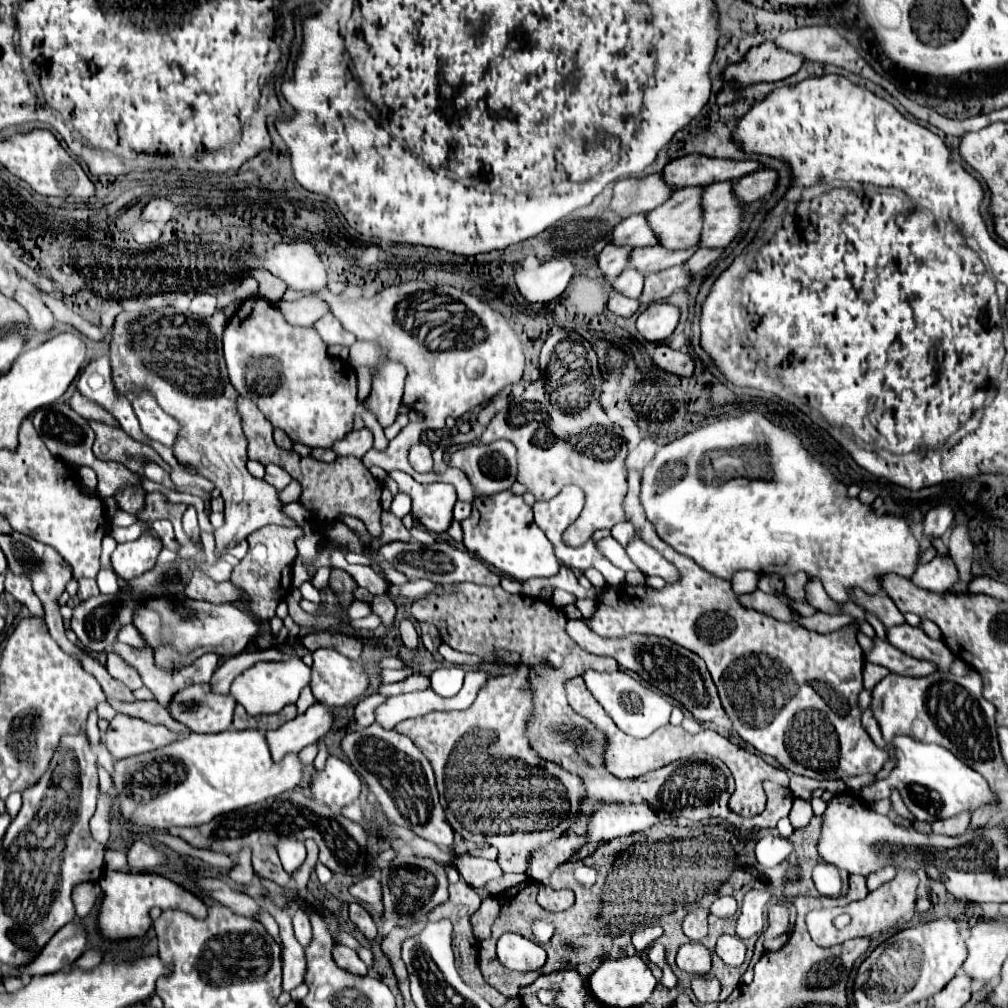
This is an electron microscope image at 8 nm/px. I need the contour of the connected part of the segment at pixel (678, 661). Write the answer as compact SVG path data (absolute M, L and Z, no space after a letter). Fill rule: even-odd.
M569 619L567 621L567 635L581 645L585 651L593 655L605 655L613 657L623 669L637 673L643 681L659 689L661 693L673 697L679 701L685 709L693 713L697 721L711 721L719 715L723 715L723 707L717 695L717 689L711 681L711 675L703 663L701 657L695 653L689 653L685 647L671 643L665 637L655 637L655 635L627 635L621 639L605 639L599 637L595 631L591 631L581 619Z

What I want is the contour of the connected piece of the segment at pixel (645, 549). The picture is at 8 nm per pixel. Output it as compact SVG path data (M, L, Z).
M635 531L635 537L625 548L631 561L645 573L645 575L659 575L663 577L667 583L677 583L679 581L679 571L677 567L673 567L673 563L669 563L663 555L659 555L659 551L655 547L651 547L649 543L645 543L639 535L639 531Z

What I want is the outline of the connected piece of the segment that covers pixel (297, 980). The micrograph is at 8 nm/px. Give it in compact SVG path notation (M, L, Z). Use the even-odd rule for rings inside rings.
M265 899L261 903L261 907L265 907L279 925L279 937L283 943L283 953L281 953L281 957L283 957L283 991L291 991L305 981L305 967L307 967L305 951L293 935L291 915L285 915L285 911L277 911L277 907L273 907L273 903L269 903L269 899Z

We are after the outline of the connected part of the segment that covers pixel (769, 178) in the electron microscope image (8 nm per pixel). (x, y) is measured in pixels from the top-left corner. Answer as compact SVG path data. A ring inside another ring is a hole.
M759 169L751 175L745 175L737 181L735 185L735 195L741 199L741 201L747 201L747 203L753 203L769 193L773 193L773 189L777 187L777 181L779 181L779 173L773 171L773 169Z

